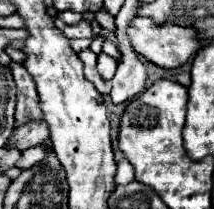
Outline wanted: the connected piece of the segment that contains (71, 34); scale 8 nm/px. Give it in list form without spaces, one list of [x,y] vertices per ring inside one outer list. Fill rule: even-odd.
[[[55,20],[55,26],[67,36],[67,38],[93,38],[93,32],[91,32],[91,26],[89,26],[89,22],[85,22],[85,20],[81,20],[81,22],[77,22],[77,24],[65,24],[63,20]]]

